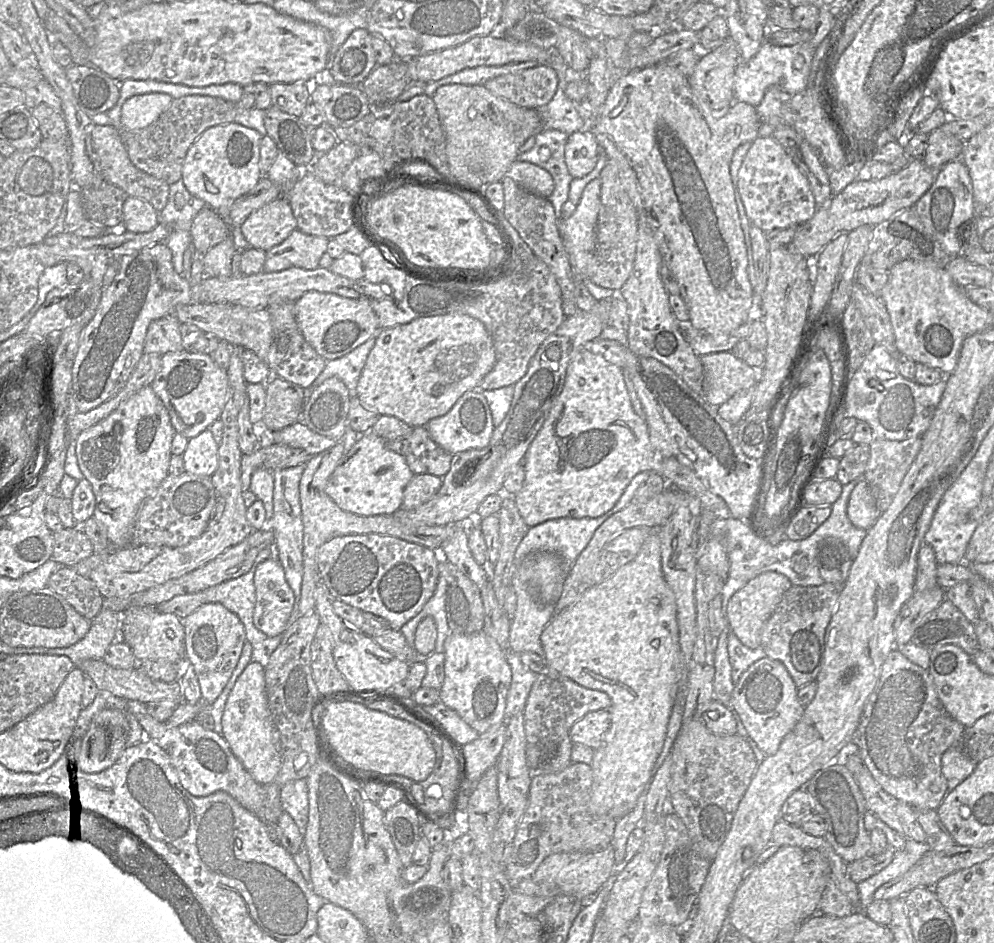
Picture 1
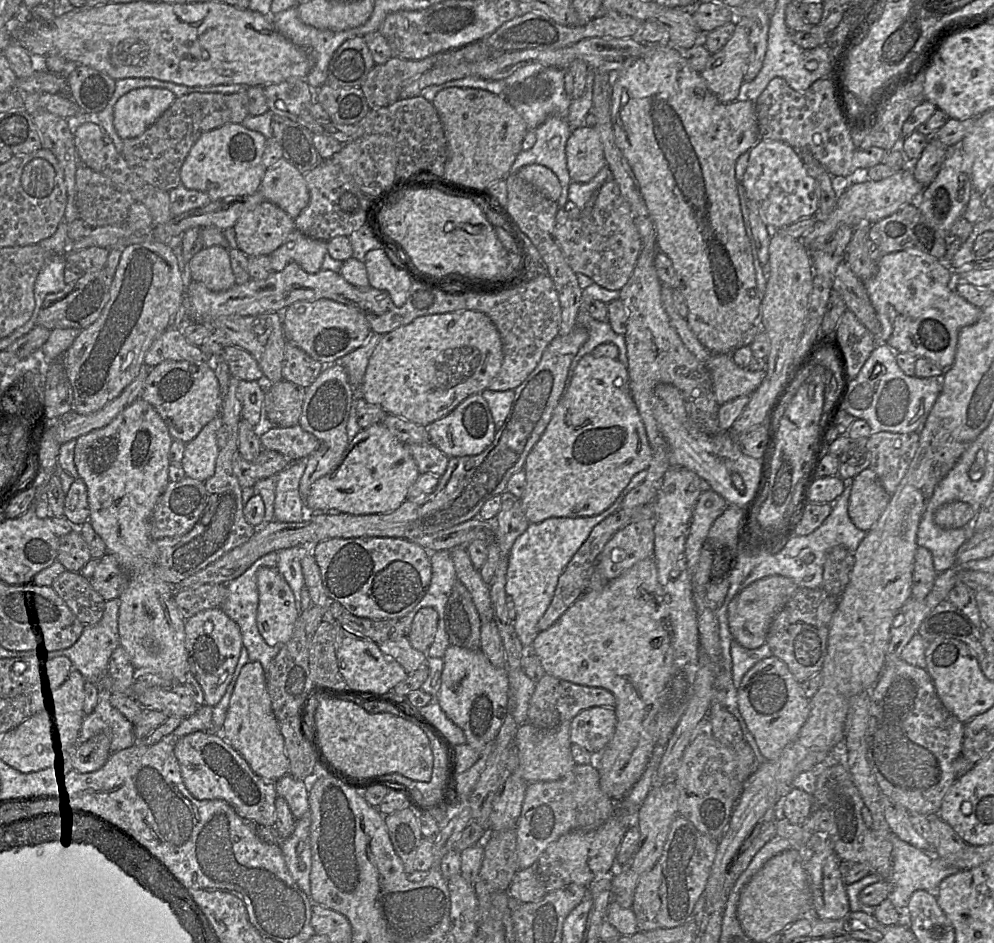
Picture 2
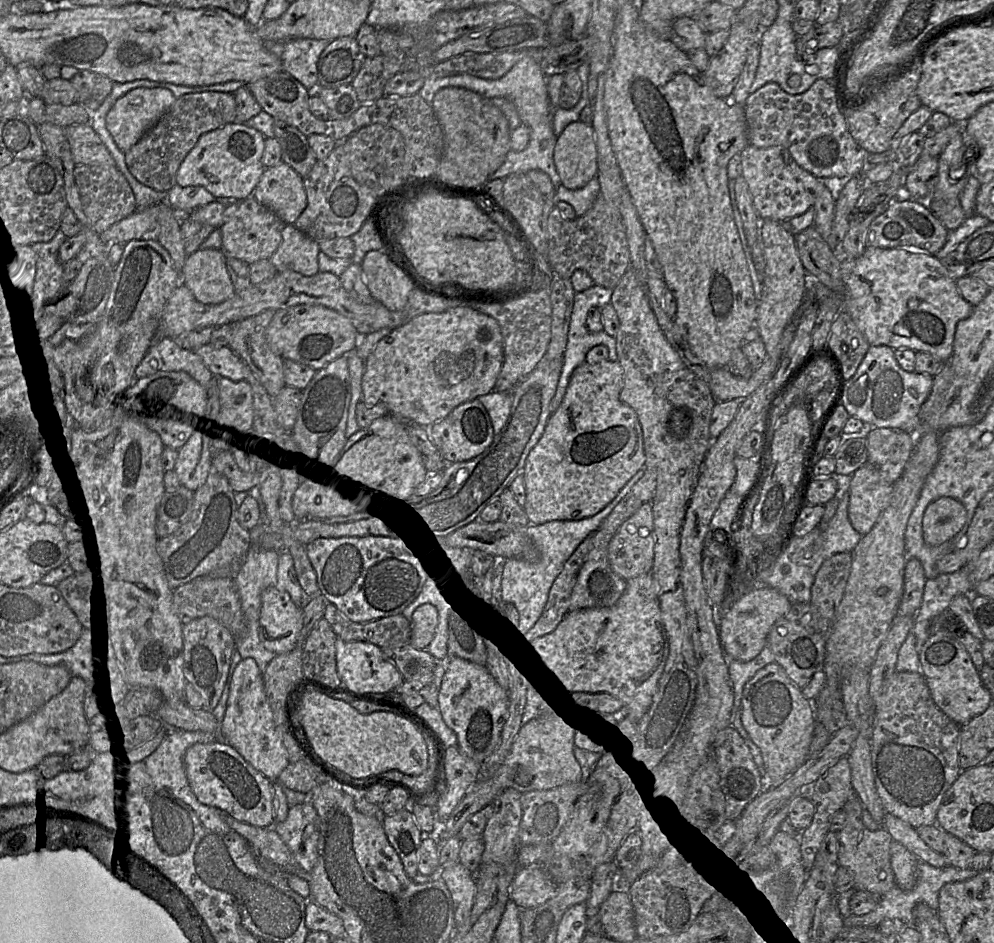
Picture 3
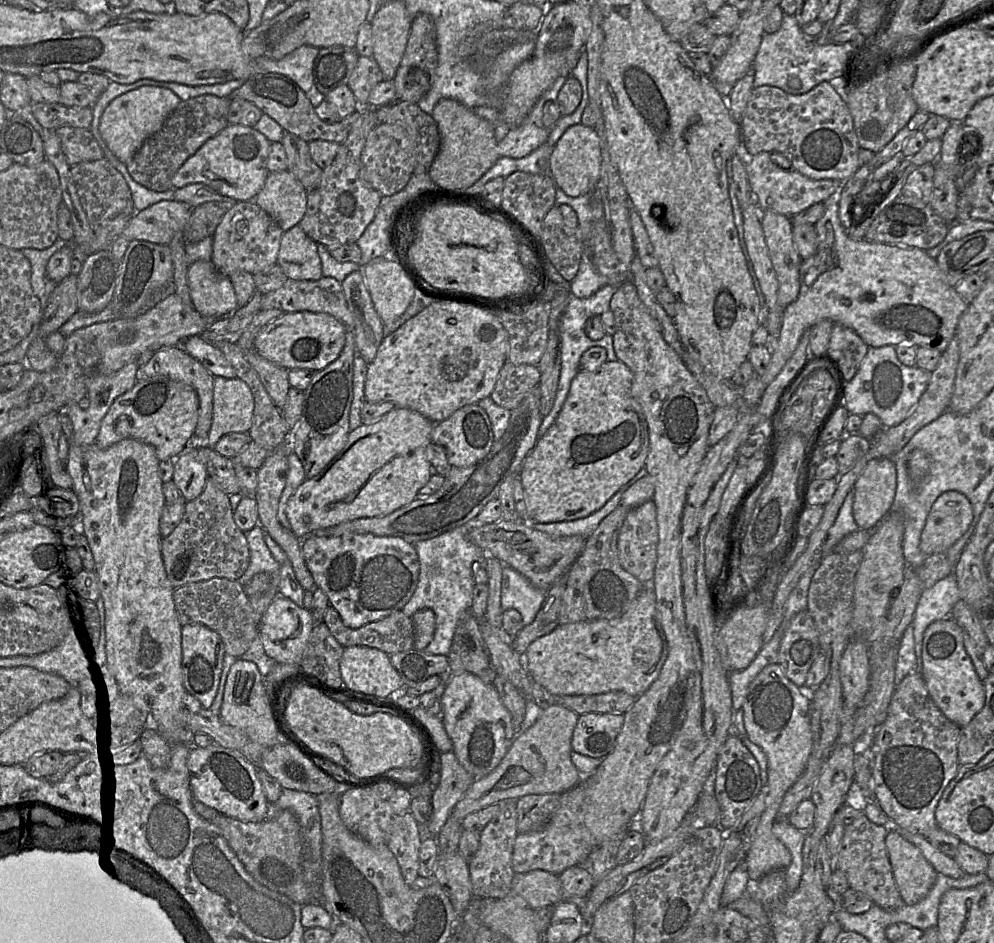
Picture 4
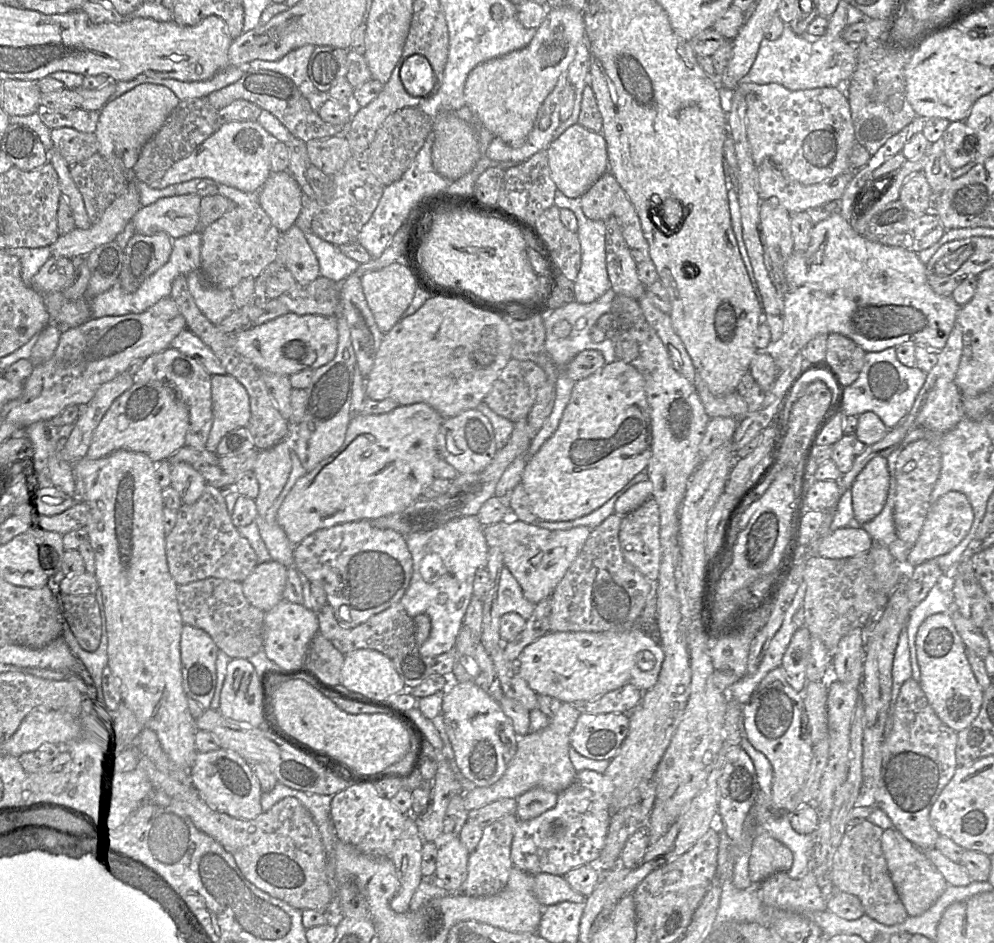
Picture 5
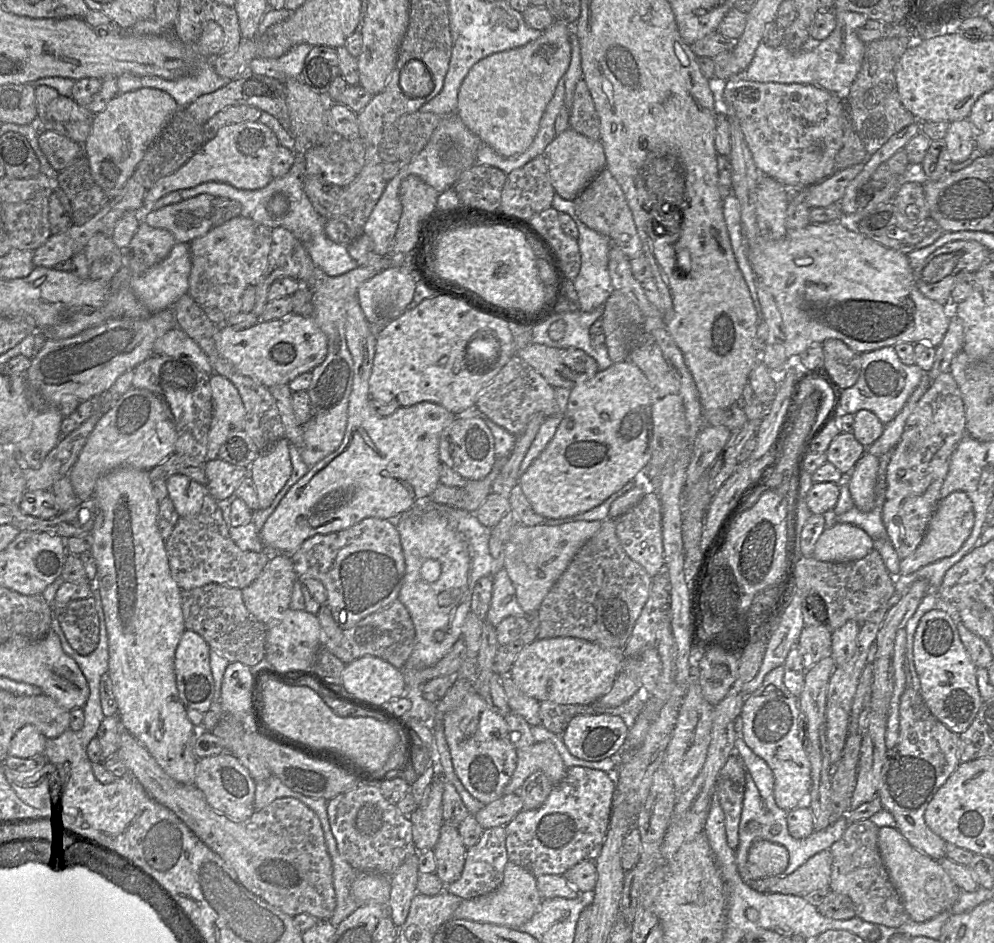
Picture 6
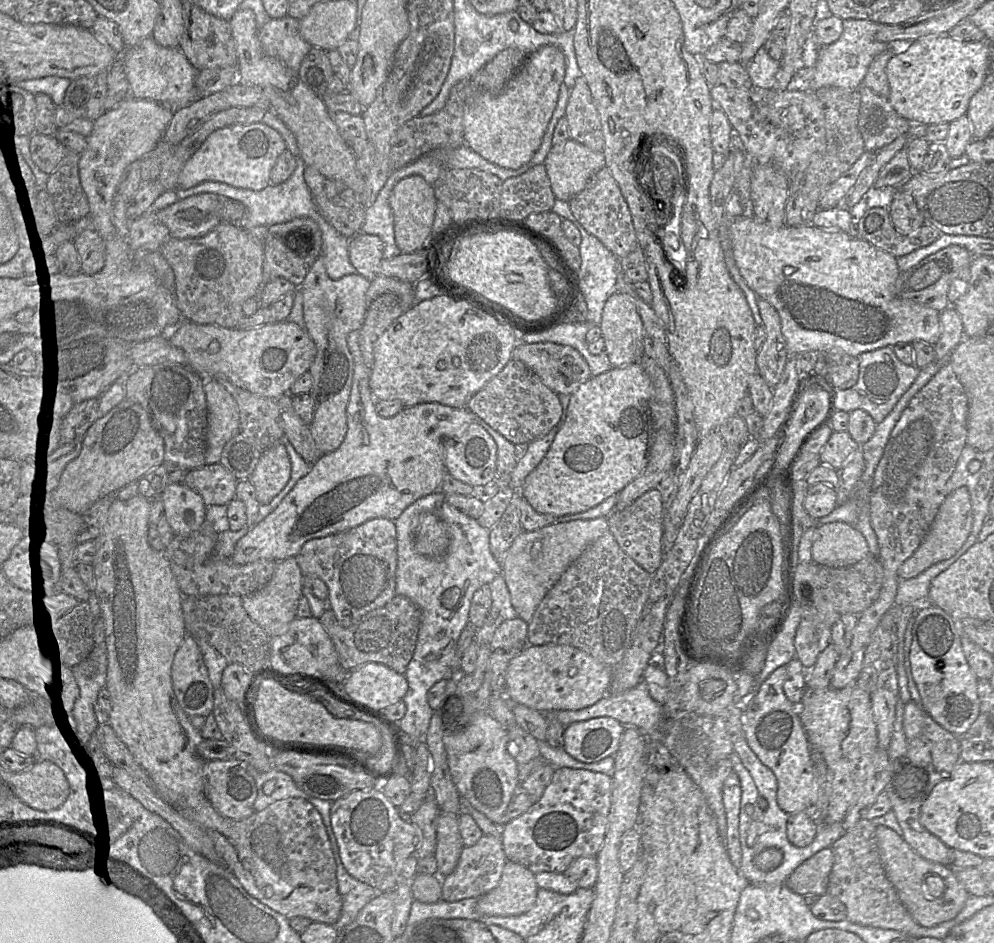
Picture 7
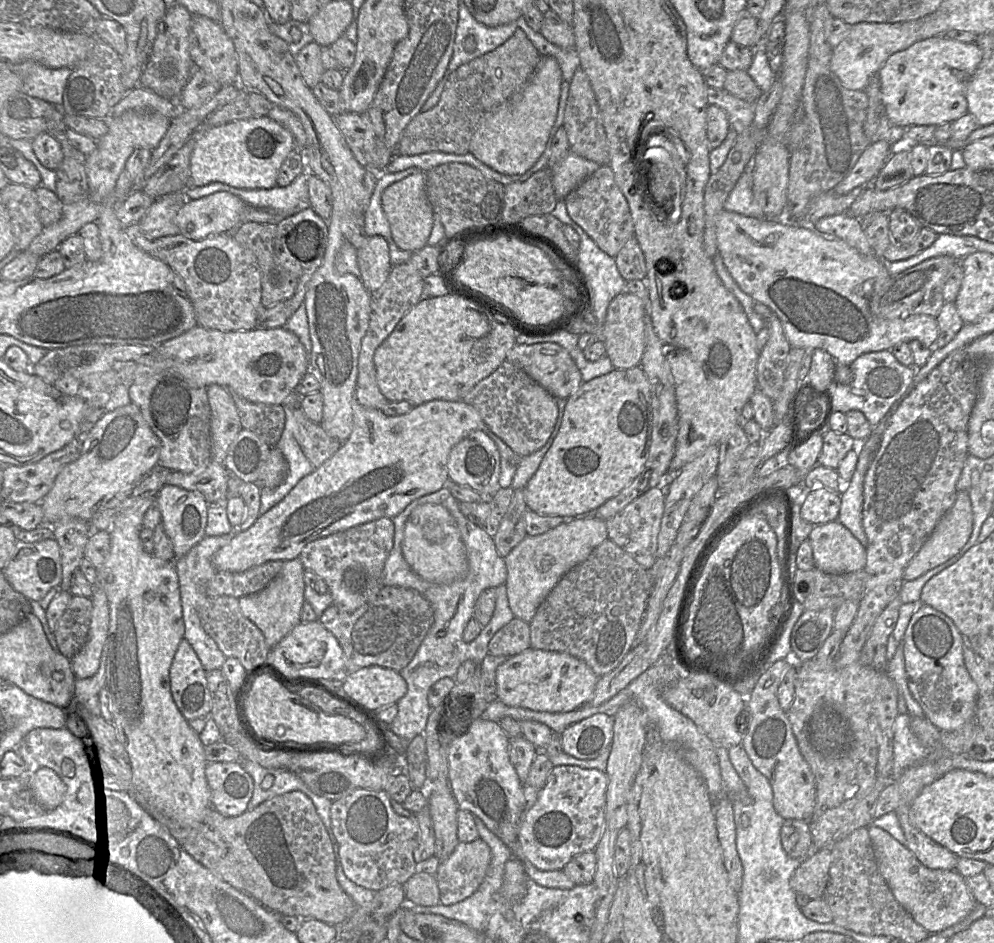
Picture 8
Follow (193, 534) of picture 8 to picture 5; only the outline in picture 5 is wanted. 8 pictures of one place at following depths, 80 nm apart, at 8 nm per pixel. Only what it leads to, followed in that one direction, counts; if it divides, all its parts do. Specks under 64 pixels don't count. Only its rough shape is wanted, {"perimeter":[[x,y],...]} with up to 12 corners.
{"perimeter":[[190,464],[172,466],[170,486],[192,505],[206,481]]}

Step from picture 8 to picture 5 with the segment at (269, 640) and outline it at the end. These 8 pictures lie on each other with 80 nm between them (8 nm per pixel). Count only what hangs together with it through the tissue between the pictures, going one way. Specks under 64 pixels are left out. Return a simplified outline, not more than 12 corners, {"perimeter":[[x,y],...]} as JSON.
{"perimeter":[[258,564],[242,582],[248,602],[268,612],[283,599],[287,567]]}

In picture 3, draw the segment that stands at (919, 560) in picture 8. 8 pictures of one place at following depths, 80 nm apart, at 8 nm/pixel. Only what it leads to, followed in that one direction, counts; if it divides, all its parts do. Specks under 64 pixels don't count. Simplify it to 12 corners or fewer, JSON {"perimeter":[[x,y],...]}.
{"perimeter":[[943,496],[922,522],[925,542],[937,546],[963,528],[965,506]]}

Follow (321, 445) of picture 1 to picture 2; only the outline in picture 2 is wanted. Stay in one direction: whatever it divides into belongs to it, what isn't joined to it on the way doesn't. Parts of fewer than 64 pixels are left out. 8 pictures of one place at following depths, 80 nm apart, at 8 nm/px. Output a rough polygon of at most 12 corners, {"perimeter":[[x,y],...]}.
{"perimeter":[[301,426],[272,427],[263,449],[289,462],[307,458],[319,440]]}

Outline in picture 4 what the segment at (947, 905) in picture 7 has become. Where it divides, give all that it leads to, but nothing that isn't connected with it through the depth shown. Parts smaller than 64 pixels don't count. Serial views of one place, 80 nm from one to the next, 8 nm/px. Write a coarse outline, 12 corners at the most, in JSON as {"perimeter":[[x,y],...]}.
{"perimeter":[[885,838],[906,905],[922,900],[938,872],[915,845]]}

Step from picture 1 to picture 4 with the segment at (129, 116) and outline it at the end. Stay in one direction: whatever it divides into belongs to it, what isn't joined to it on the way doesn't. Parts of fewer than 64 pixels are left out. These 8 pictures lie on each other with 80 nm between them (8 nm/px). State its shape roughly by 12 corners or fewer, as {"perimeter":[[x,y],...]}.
{"perimeter":[[141,86],[104,110],[99,132],[129,163],[181,99]]}

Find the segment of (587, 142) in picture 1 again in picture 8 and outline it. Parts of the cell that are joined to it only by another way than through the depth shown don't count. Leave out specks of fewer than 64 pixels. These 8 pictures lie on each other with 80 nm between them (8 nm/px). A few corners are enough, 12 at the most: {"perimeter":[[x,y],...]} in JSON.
{"perimeter":[[569,151],[552,166],[564,200],[599,164]]}

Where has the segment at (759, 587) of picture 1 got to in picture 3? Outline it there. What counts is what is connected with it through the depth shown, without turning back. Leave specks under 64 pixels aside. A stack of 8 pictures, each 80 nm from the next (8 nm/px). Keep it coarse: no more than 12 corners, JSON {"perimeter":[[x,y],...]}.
{"perimeter":[[774,588],[753,589],[722,614],[725,654],[747,662],[790,609]]}

